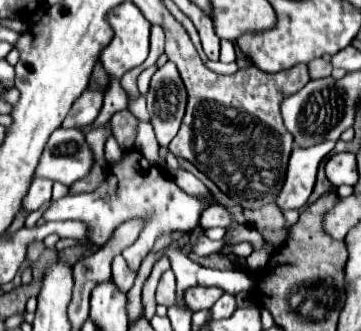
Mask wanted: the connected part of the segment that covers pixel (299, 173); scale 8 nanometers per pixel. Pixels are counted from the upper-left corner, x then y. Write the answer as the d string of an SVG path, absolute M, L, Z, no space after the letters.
M331 140L307 148L299 148L299 146L293 148L287 168L287 178L281 188L281 196L277 198L279 208L287 210L287 208L301 208L307 204L317 180L317 168L333 148L335 142Z

